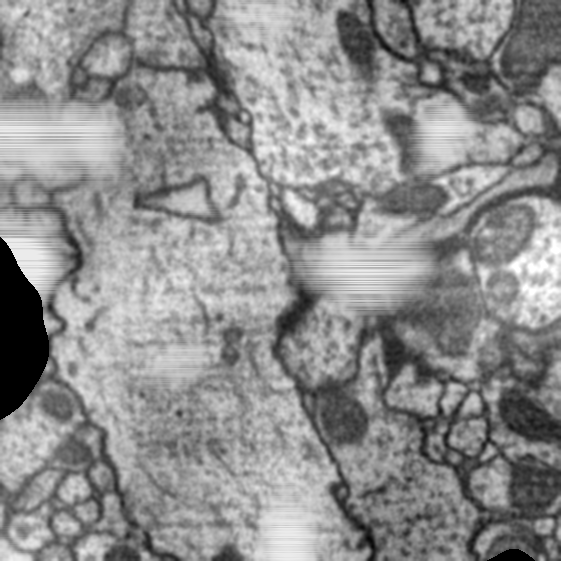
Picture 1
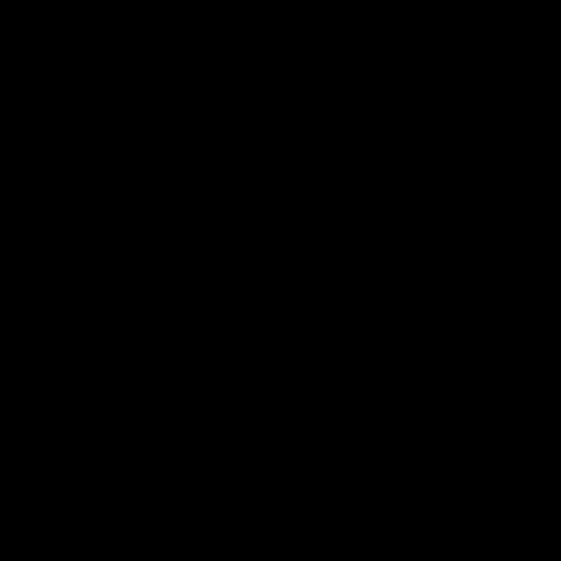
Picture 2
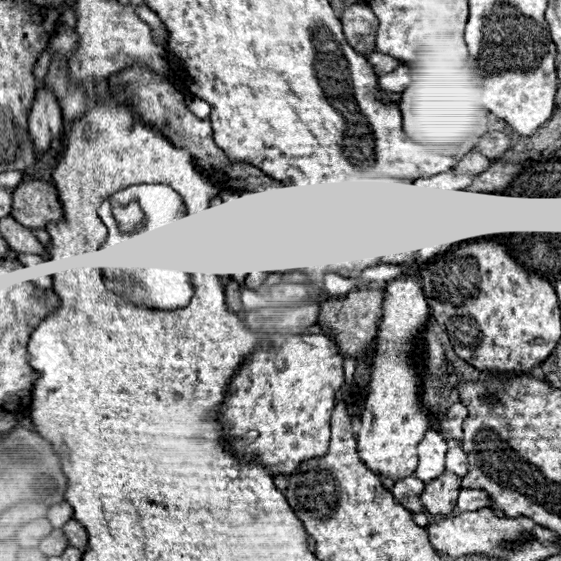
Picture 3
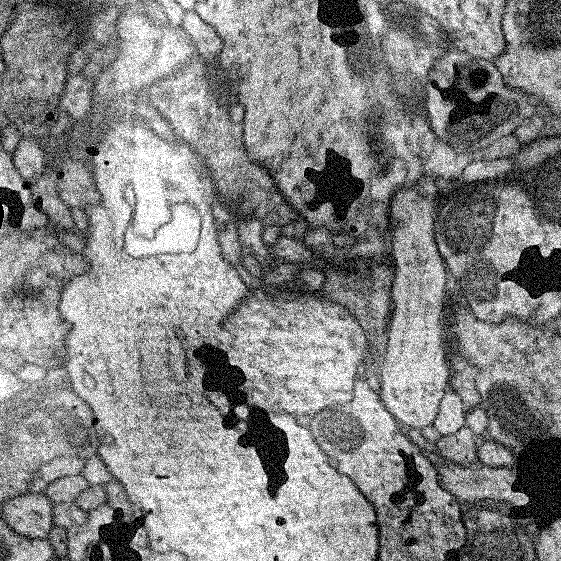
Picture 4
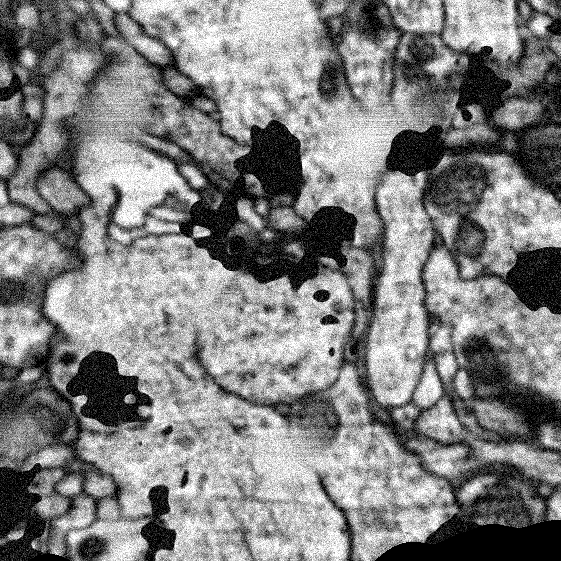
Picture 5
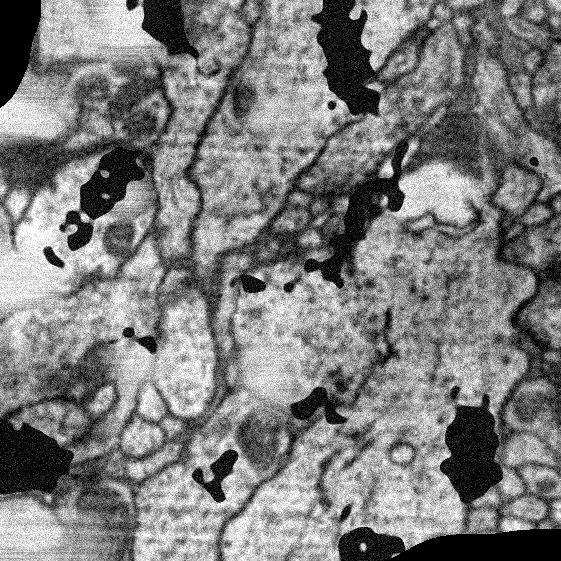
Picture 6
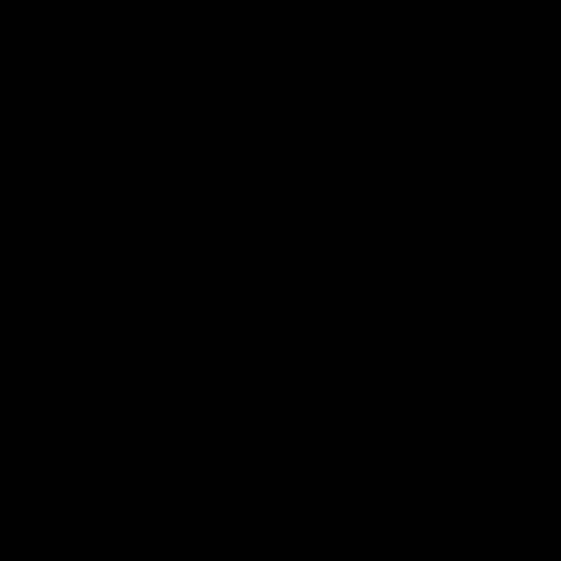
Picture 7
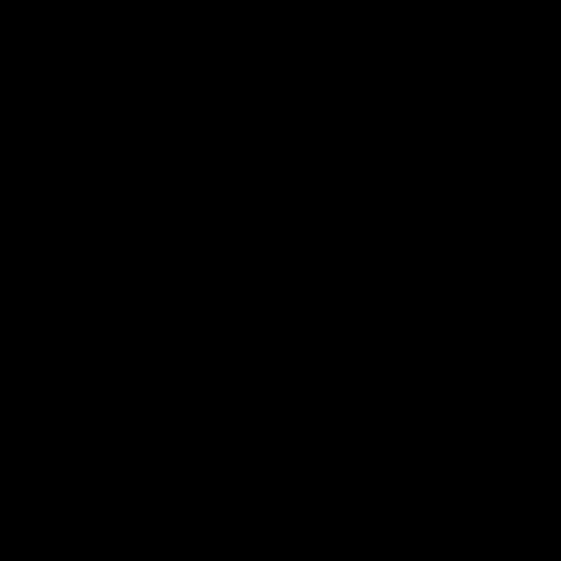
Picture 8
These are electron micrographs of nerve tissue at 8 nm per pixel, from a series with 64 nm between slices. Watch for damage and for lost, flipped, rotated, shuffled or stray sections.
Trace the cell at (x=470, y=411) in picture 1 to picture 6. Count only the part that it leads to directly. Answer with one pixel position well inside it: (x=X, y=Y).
(x=101, y=400)

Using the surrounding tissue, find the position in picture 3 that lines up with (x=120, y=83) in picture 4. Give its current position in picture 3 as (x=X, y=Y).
(x=83, y=78)

